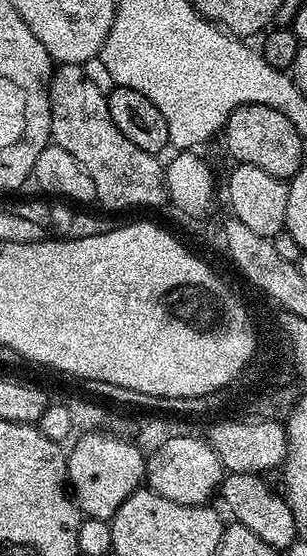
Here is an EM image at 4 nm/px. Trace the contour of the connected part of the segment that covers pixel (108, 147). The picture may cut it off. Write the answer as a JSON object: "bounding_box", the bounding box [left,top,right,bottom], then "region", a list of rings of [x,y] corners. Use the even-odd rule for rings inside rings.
{"bounding_box":[48,64,167,211],"region":[[[59,64],[53,70],[52,80],[49,82],[48,97],[51,99],[51,142],[62,147],[64,151],[68,151],[70,155],[74,155],[74,159],[77,159],[78,163],[83,166],[87,174],[90,175],[90,179],[93,179],[98,205],[101,204],[104,208],[112,211],[120,211],[134,207],[158,207],[162,203],[165,204],[167,202],[167,185],[164,177],[165,166],[162,163],[160,165],[160,159],[155,154],[148,153],[140,147],[134,146],[134,143],[130,142],[130,139],[126,139],[126,137],[118,131],[118,127],[114,124],[114,119],[110,116],[107,94],[96,87],[96,85],[86,77],[83,66],[76,64]]]}

